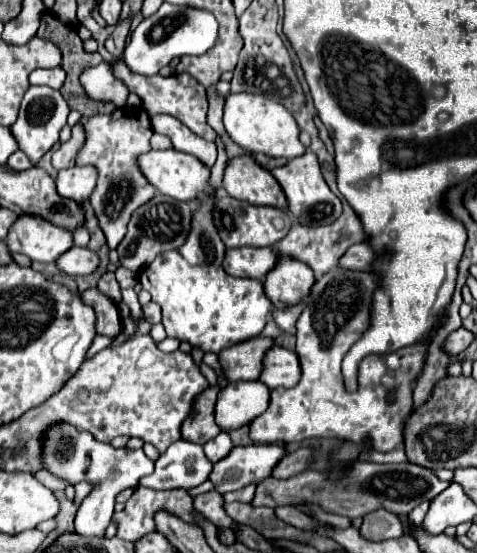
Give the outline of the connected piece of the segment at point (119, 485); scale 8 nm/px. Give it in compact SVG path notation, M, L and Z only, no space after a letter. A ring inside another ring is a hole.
M55 423L45 429L43 441L41 441L41 465L47 469L51 475L69 481L71 485L77 485L81 481L87 481L93 485L91 493L83 499L79 505L79 511L75 515L75 531L79 535L97 535L103 537L111 515L113 515L113 505L115 497L127 489L127 487L137 487L139 479L153 473L155 461L151 461L143 449L129 449L129 447L113 447L109 443L97 441L89 431L79 431L77 427L69 423ZM73 443L73 447L67 451L65 445ZM61 453L67 453L63 459Z

